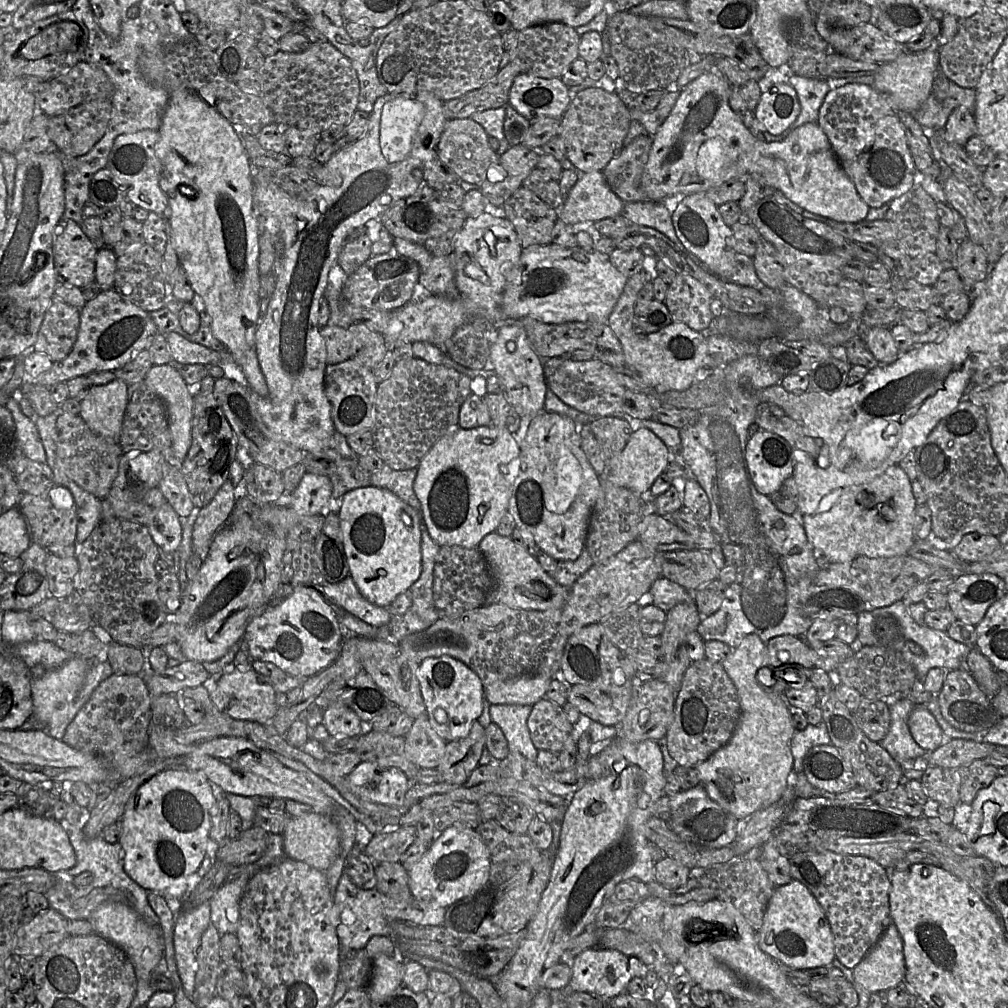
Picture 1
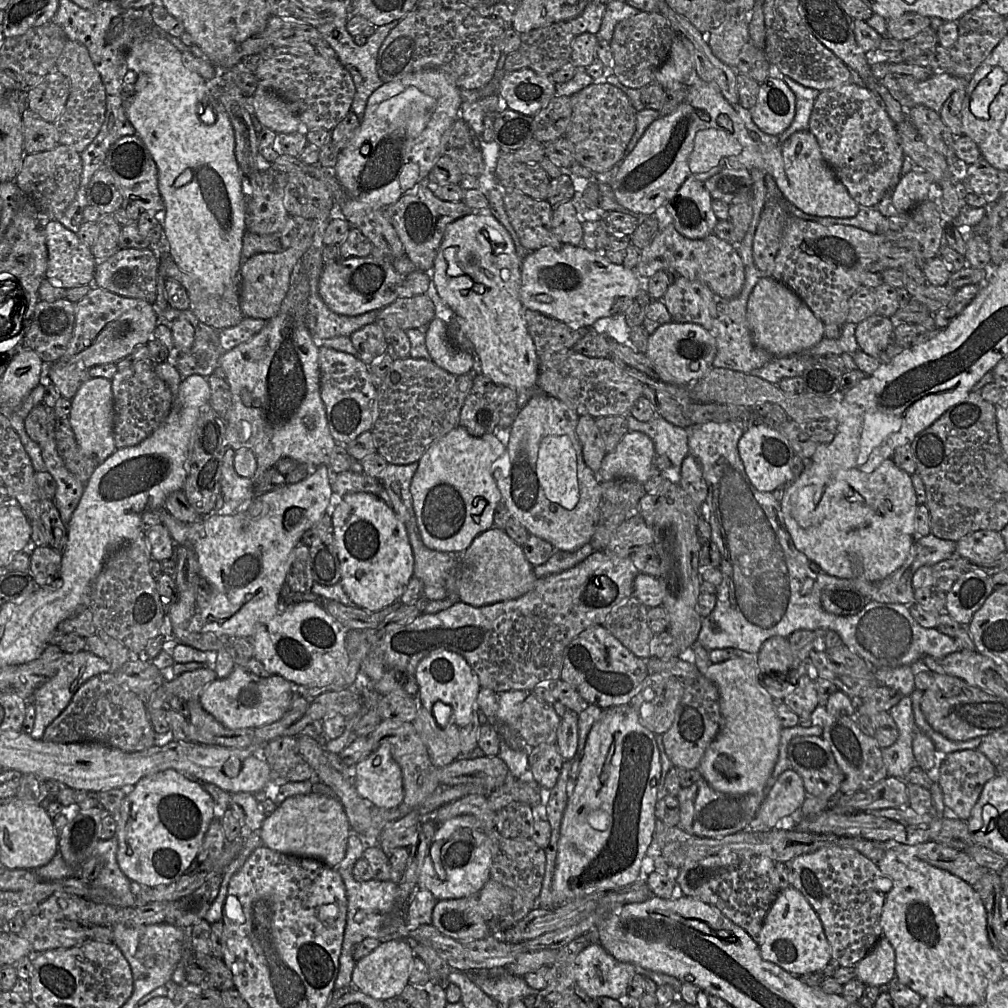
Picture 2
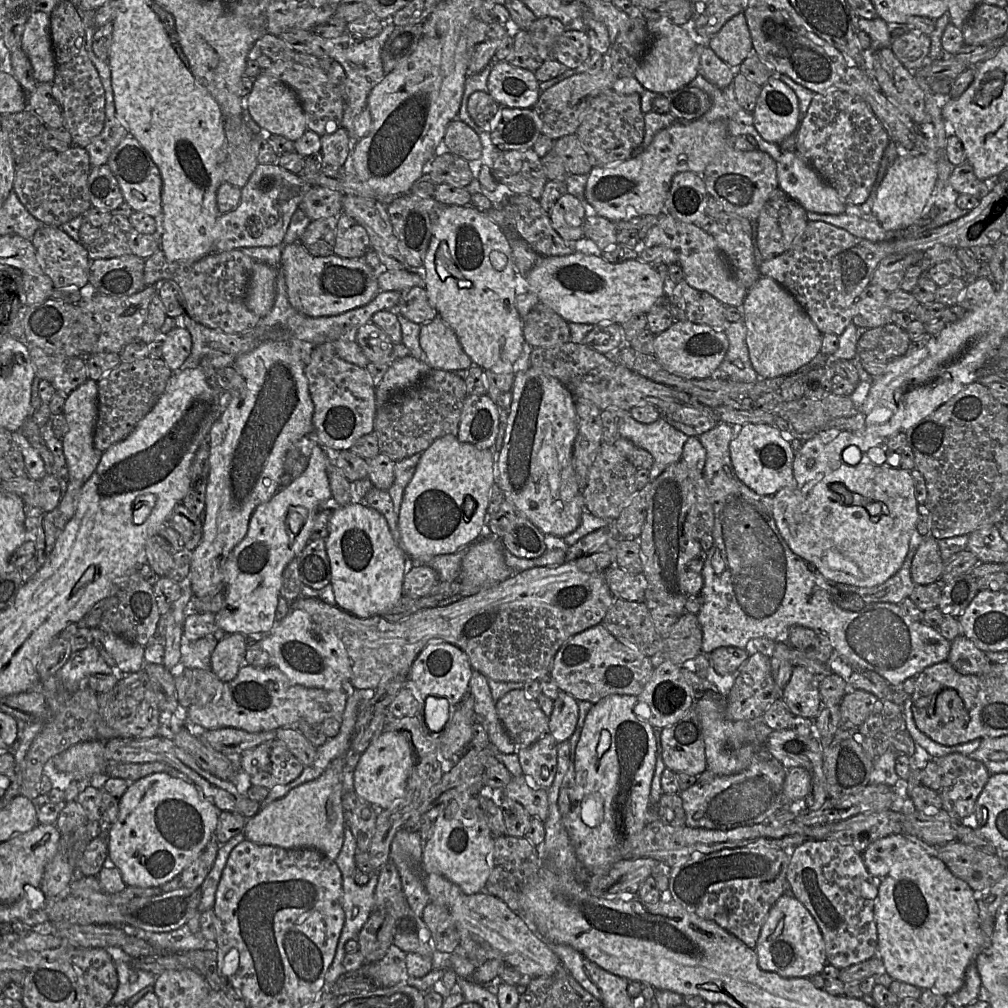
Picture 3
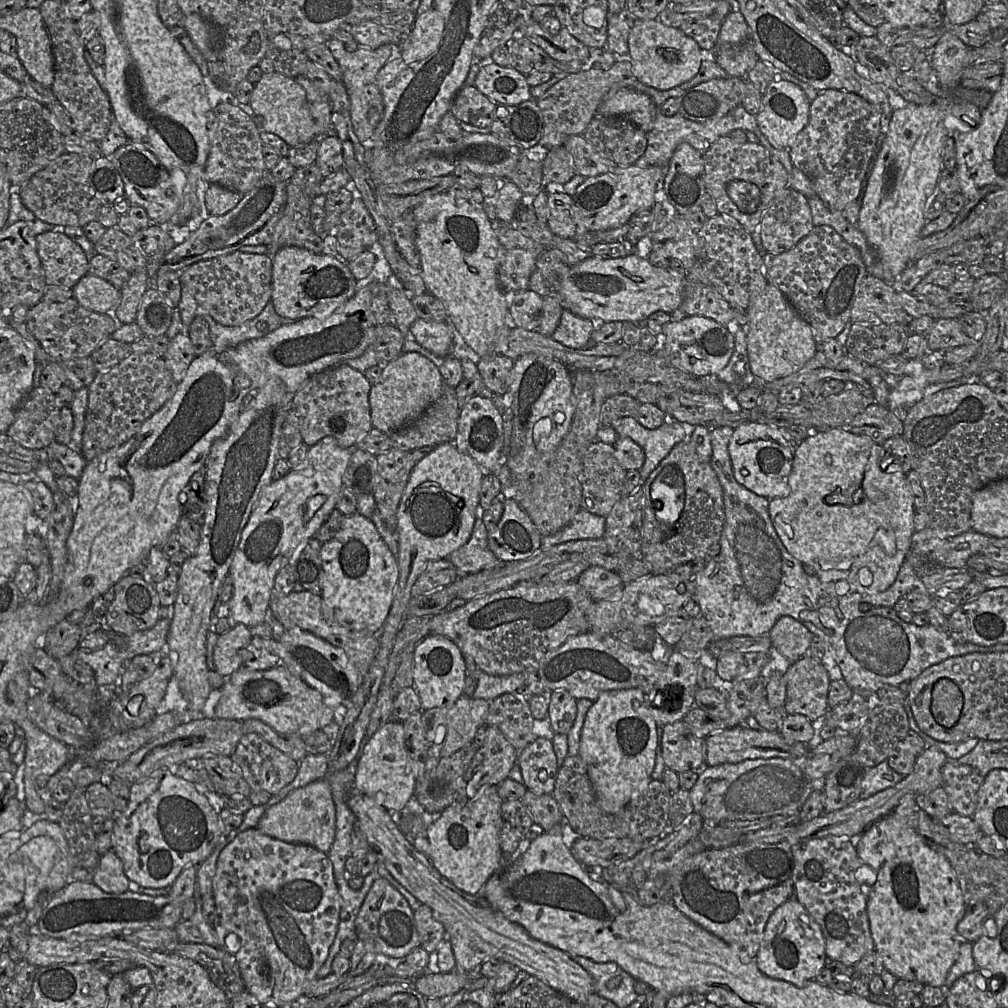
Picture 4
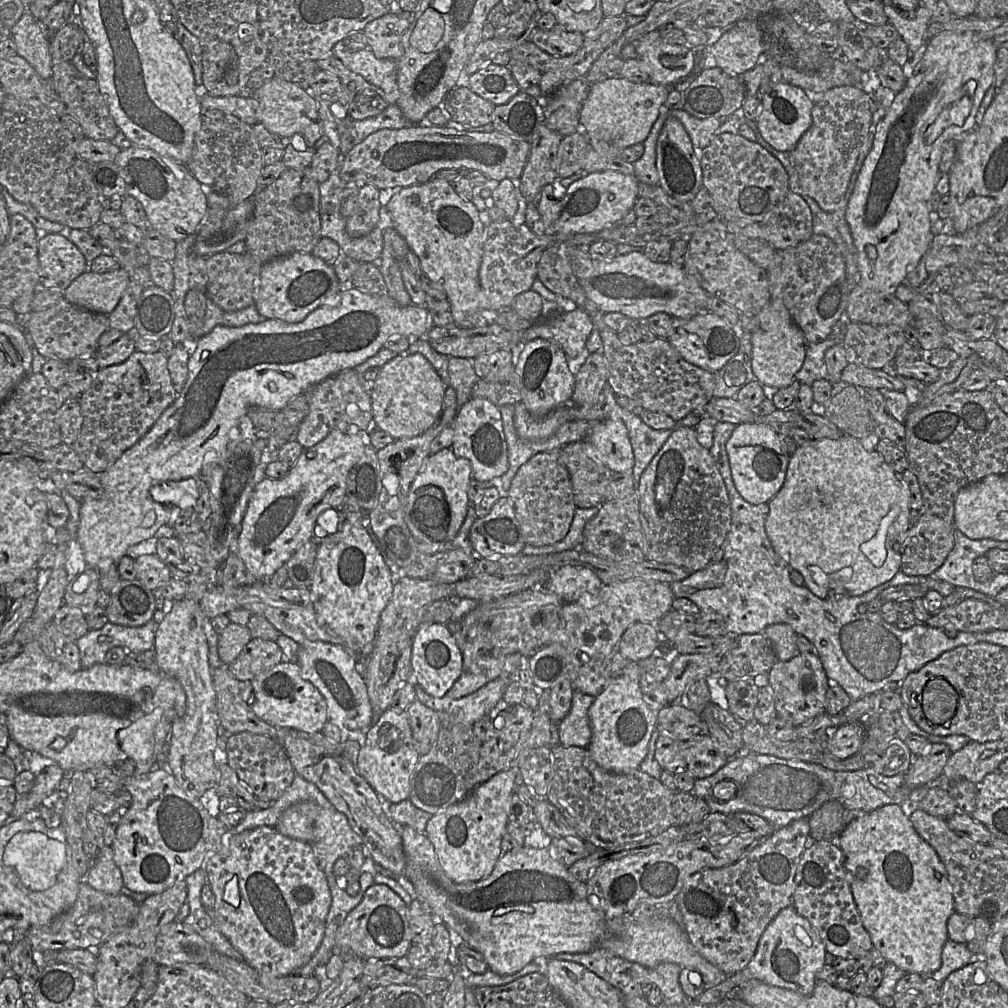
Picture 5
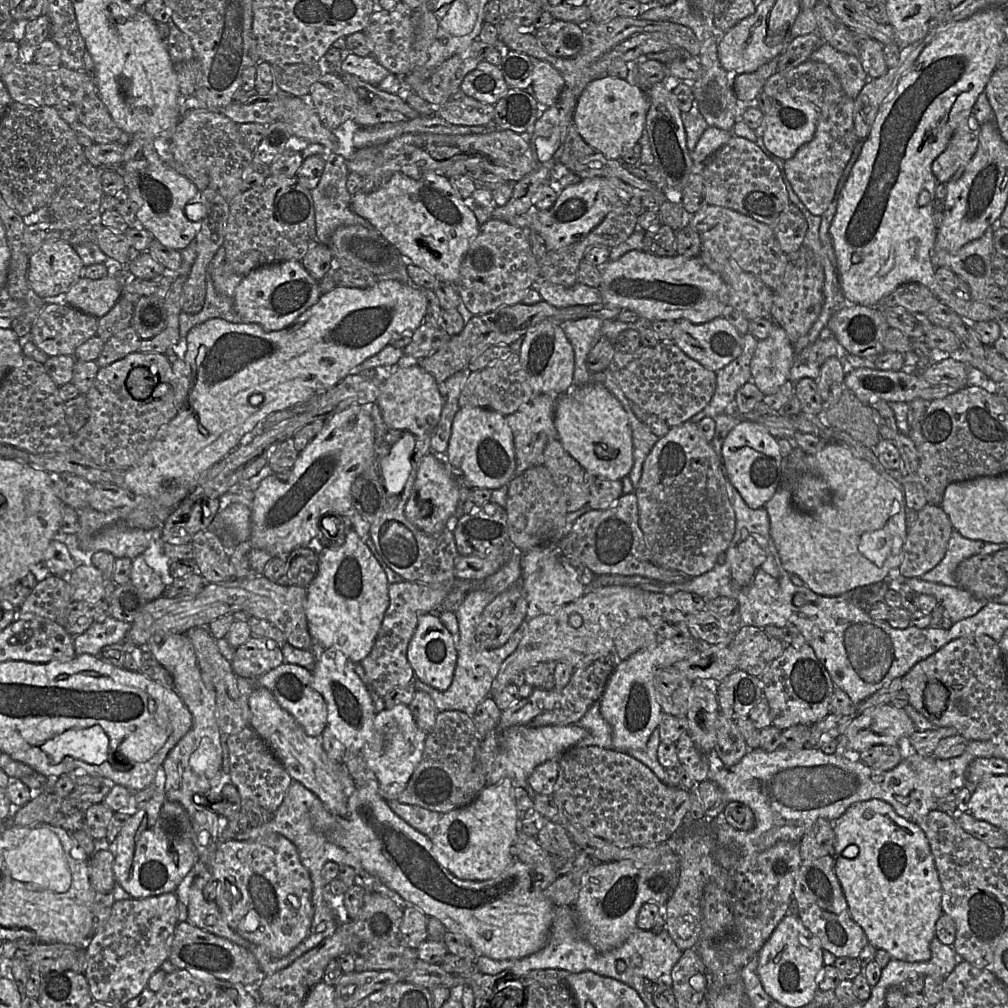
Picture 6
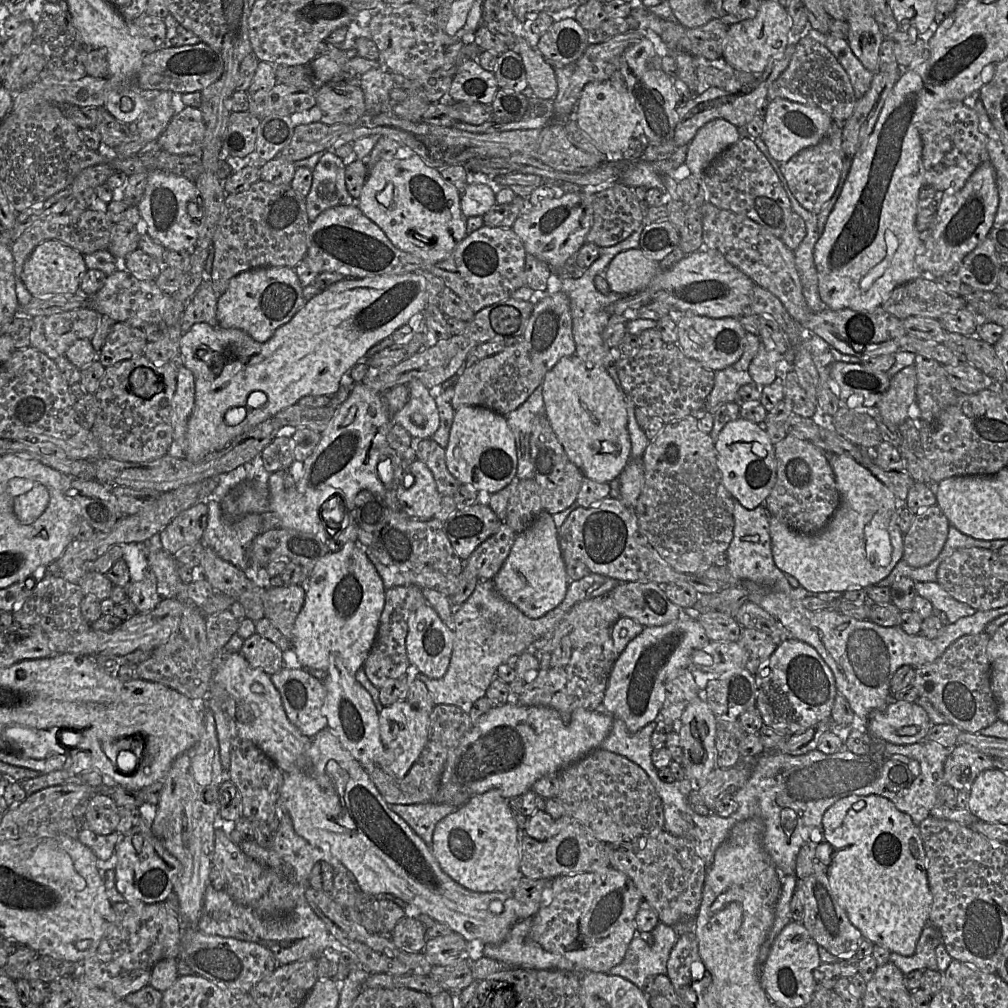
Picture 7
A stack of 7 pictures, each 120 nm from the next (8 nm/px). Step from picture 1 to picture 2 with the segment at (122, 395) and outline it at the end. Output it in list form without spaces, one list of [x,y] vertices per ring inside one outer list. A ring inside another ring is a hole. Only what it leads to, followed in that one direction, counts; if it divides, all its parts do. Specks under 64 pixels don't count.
[[[90,378],[71,399],[69,420],[81,451],[97,463],[102,463],[117,449],[113,436],[113,393],[111,380]]]

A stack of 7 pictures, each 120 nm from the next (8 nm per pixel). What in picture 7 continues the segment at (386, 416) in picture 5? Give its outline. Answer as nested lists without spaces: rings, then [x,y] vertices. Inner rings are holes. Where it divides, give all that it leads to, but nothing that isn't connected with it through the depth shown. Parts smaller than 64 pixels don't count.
[[[413,380],[407,386],[409,400],[393,415],[393,422],[403,427],[414,440],[429,439],[440,422],[435,398],[419,380]]]

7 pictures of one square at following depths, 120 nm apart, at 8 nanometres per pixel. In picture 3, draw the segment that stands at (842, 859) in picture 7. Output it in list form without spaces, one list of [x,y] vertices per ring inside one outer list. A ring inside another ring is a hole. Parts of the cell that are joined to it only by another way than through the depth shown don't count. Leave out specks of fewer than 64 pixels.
[[[893,834],[871,843],[862,858],[868,872],[877,880],[874,917],[877,928],[877,955],[893,979],[931,990],[946,997],[959,991],[965,972],[982,949],[977,893],[956,877],[937,856],[935,846],[917,837]]]

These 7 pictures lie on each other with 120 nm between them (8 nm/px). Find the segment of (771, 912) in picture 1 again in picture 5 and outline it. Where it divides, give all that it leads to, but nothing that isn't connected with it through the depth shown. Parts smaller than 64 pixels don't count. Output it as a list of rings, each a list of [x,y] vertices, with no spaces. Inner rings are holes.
[[[793,906],[782,909],[768,924],[758,942],[757,950],[741,972],[747,979],[810,995],[817,982],[816,975],[825,965],[825,945],[809,921]]]

